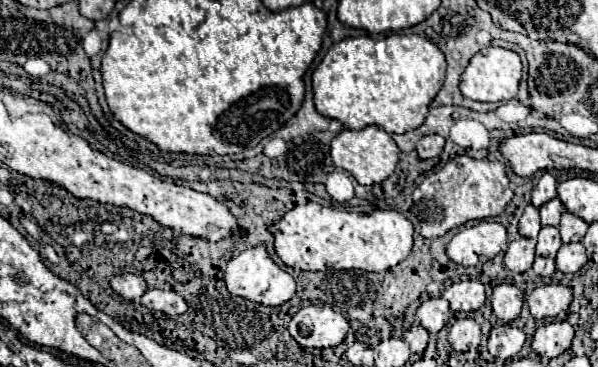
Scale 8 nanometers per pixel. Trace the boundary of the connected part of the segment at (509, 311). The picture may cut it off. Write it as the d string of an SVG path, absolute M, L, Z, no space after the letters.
M501 283L493 289L491 295L491 307L497 319L501 321L513 321L519 317L523 305L523 293L509 283Z

